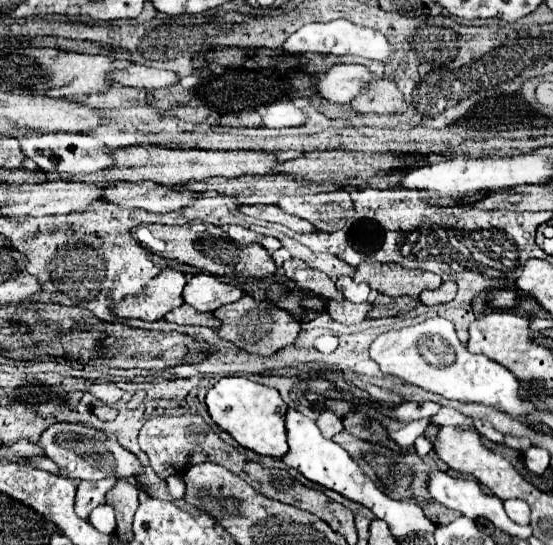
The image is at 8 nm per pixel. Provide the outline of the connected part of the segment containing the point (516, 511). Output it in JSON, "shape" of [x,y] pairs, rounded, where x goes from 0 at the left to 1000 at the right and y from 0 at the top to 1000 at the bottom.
{"shape":[[[928,914],[928,917],[913,917],[913,939],[917,947],[935,958],[935,961],[957,961],[957,928],[949,917]]]}

